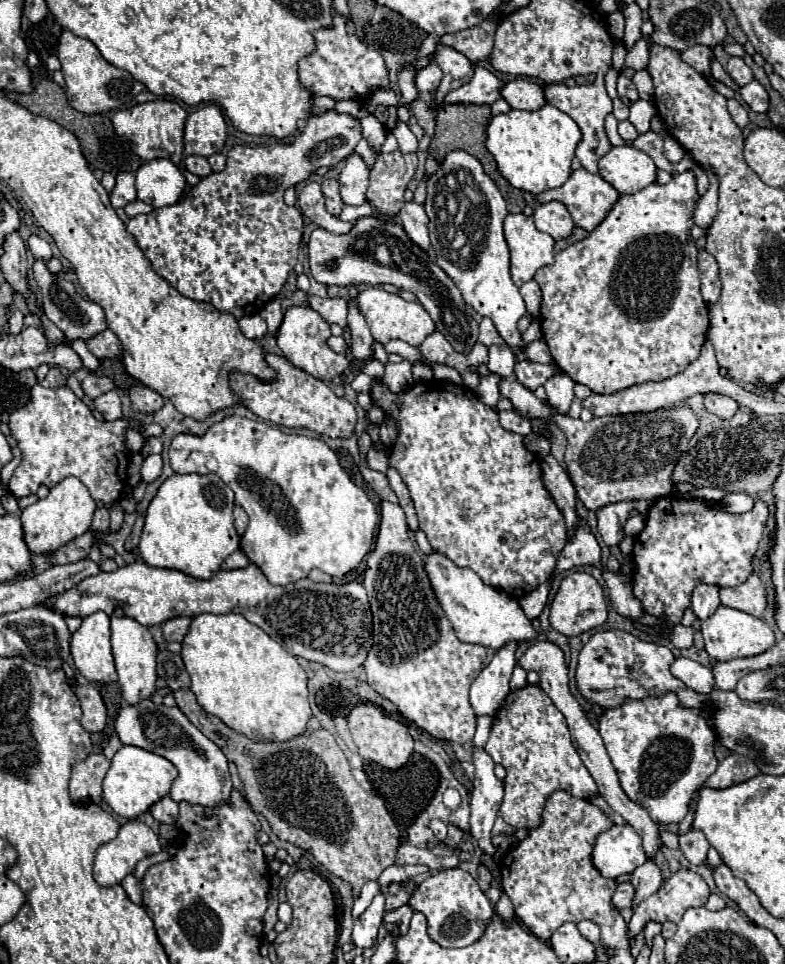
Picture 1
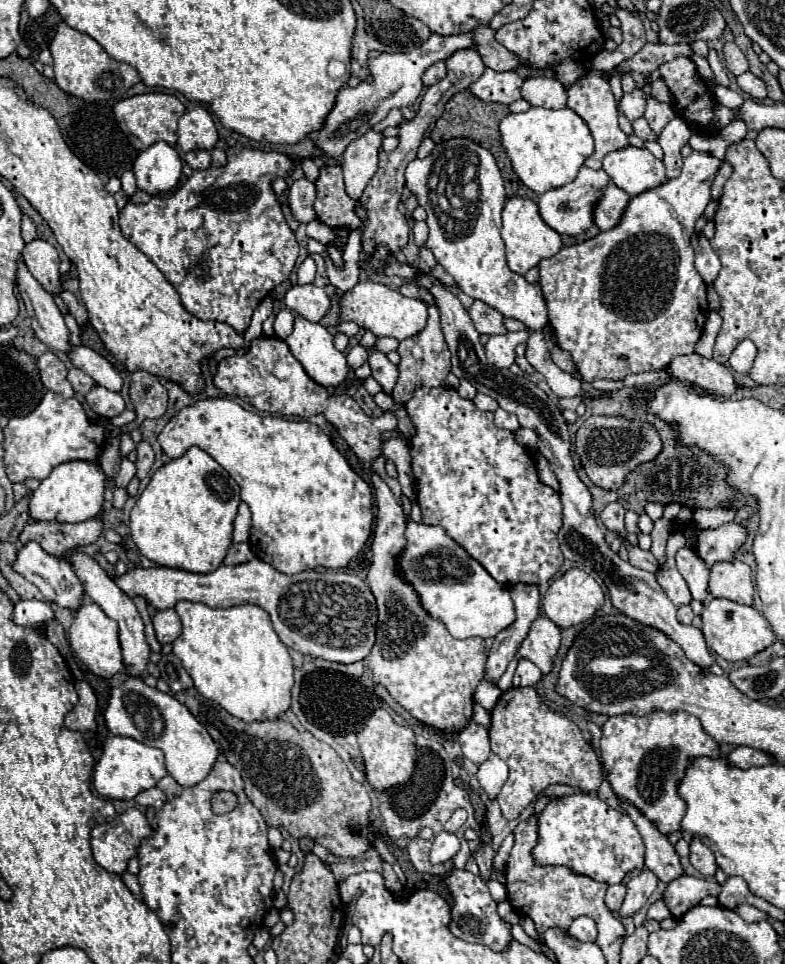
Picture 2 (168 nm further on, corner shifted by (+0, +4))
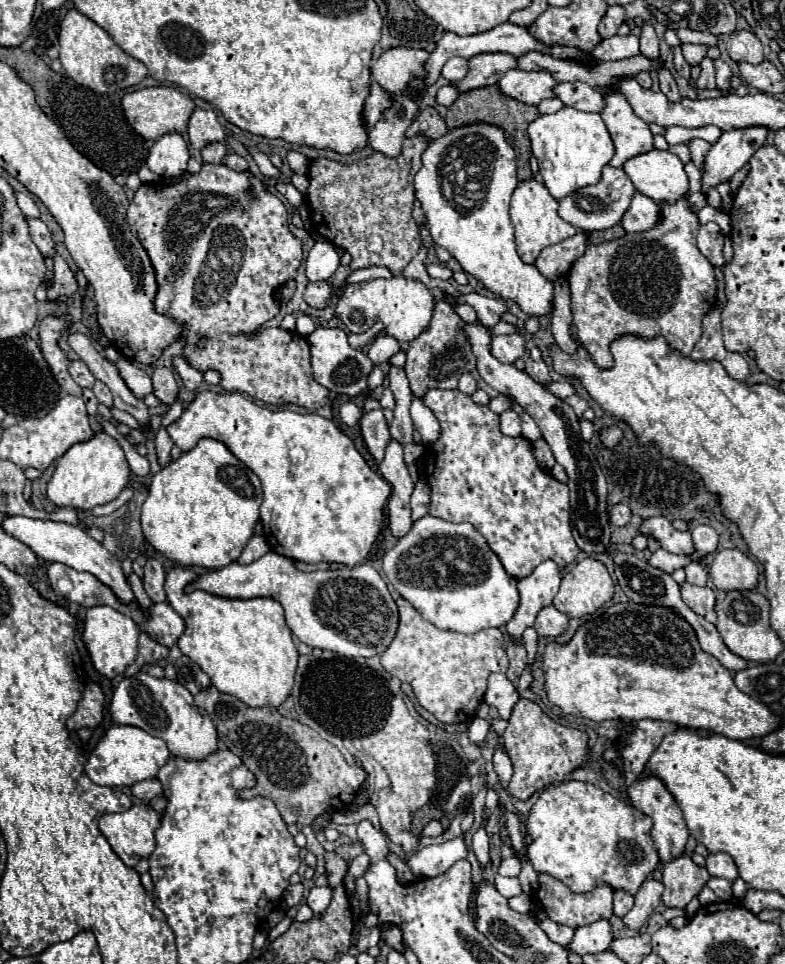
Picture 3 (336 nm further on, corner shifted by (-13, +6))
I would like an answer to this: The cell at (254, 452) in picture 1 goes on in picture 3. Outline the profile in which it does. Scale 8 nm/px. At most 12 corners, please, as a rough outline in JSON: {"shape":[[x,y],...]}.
{"shape":[[201,391],[167,427],[261,479],[263,535],[359,565],[391,487],[317,413]]}

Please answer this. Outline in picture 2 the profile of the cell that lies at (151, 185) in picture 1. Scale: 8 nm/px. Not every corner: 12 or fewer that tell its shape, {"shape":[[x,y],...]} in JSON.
{"shape":[[158,141],[138,155],[138,189],[156,197],[176,189],[182,161]]}

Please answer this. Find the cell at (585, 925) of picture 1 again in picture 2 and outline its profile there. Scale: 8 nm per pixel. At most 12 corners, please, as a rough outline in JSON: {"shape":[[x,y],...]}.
{"shape":[[578,917],[568,933],[580,941],[596,941],[596,923]]}

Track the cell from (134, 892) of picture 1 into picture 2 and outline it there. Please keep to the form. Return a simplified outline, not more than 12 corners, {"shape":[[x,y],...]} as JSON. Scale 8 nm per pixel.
{"shape":[[130,871],[122,875],[122,881],[136,899],[142,899],[140,883]]}

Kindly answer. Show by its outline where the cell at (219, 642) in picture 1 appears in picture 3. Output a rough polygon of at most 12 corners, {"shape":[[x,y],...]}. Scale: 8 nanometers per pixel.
{"shape":[[173,565],[177,645],[229,695],[279,707],[297,649],[271,597],[185,587]]}

